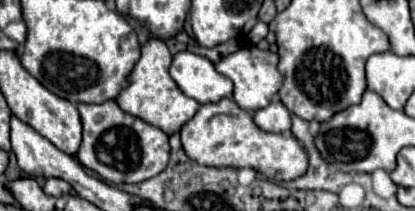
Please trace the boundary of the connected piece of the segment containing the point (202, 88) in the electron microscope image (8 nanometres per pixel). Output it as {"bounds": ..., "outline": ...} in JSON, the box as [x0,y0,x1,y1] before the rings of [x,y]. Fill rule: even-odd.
{"bounds":[169,51,233,103],"outline":[[[179,51],[173,57],[169,73],[179,89],[199,103],[213,103],[223,97],[231,97],[233,83],[229,83],[225,75],[217,73],[207,57],[197,53]]]}

